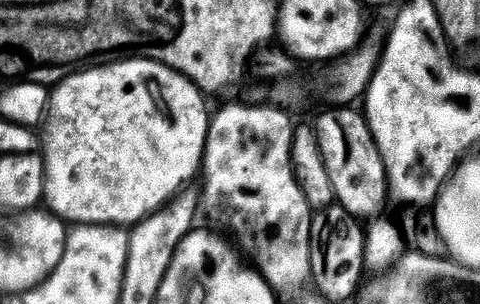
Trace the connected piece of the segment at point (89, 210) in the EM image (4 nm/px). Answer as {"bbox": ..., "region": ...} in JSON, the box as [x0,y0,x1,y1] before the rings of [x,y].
{"bbox":[40,59,212,225],"region":[[[123,59],[106,66],[75,71],[73,75],[67,76],[50,91],[50,105],[44,120],[46,136],[43,134],[40,139],[42,153],[46,156],[44,199],[47,204],[50,202],[49,210],[70,225],[138,225],[155,212],[161,211],[183,190],[182,183],[188,182],[203,166],[212,115],[209,110],[206,112],[206,103],[202,99],[205,99],[203,92],[198,90],[191,79],[156,60]]]}

